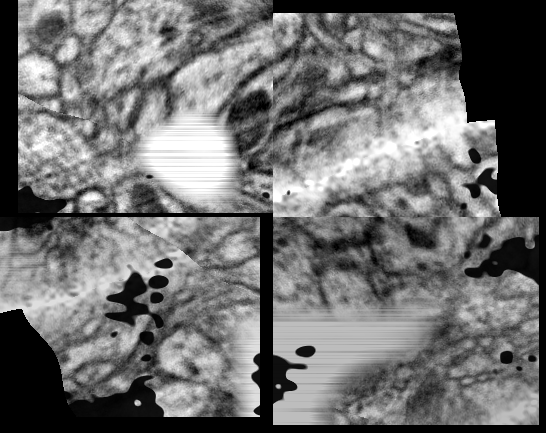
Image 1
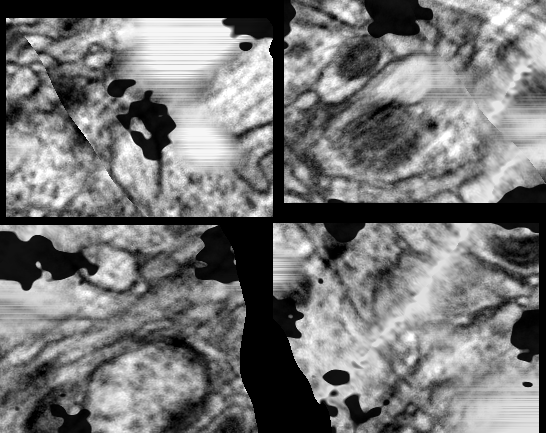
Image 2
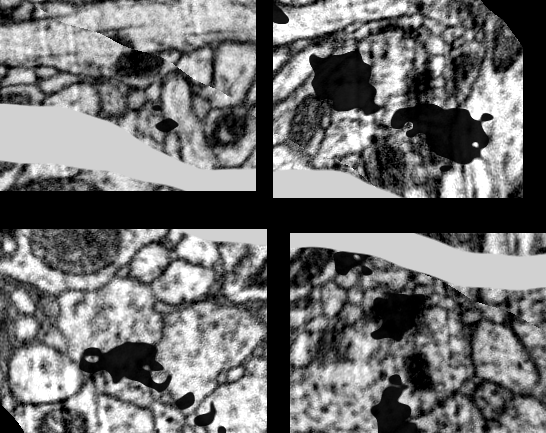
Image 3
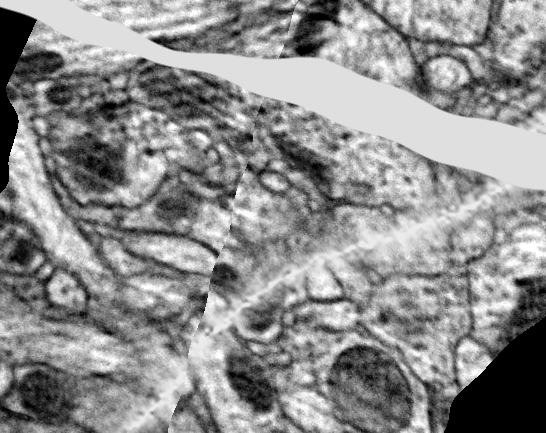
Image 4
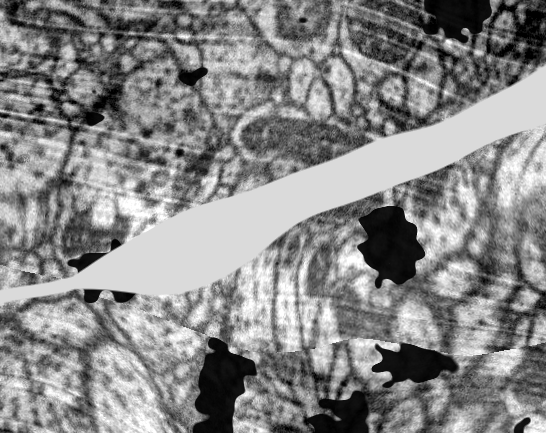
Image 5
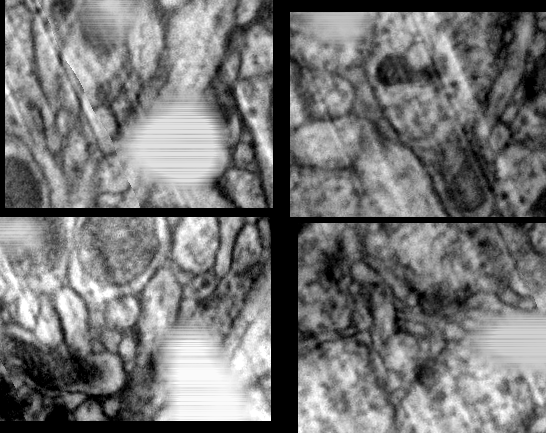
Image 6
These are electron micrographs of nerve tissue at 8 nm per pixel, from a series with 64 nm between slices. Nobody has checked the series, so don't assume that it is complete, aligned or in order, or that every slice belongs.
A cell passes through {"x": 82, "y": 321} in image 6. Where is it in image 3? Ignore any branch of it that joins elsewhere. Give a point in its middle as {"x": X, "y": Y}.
{"x": 154, "y": 258}

